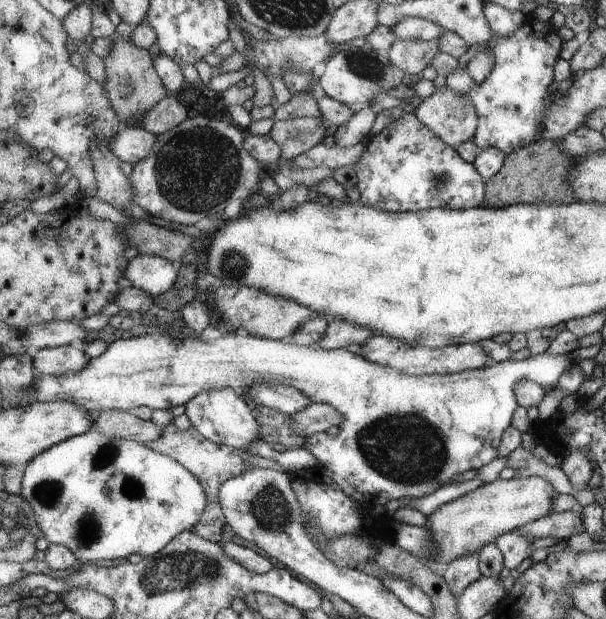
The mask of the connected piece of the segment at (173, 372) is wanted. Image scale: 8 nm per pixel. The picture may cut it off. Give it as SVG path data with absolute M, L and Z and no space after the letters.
M153 333L152 335L143 335L138 337L131 337L129 339L117 339L108 345L105 353L99 355L99 357L90 358L89 363L85 363L85 367L79 371L79 373L63 373L63 375L42 375L35 381L33 389L35 389L35 395L29 399L32 403L43 403L52 401L71 401L73 405L79 405L83 411L88 411L92 415L96 416L97 413L106 410L123 410L130 411L138 408L139 406L151 407L151 409L166 409L171 407L177 407L177 405L186 404L187 401L193 399L197 393L201 391L213 391L213 389L223 389L223 387L231 387L236 391L241 391L247 387L253 387L253 385L263 384L283 384L291 386L301 391L303 395L307 395L313 403L327 403L329 407L337 409L337 413L343 415L343 423L339 423L340 432L337 436L330 436L326 433L320 433L319 435L309 436L307 439L307 451L313 453L313 457L319 463L321 467L321 473L324 478L333 479L335 483L351 498L358 501L360 504L370 508L377 505L384 505L388 501L397 501L397 499L405 499L405 497L425 497L437 491L439 487L451 483L455 475L459 473L465 473L469 470L477 470L479 467L493 462L493 459L497 457L497 451L499 451L499 443L501 443L501 435L503 431L511 425L511 415L515 413L515 409L519 407L517 400L515 399L515 383L519 383L521 379L531 379L531 381L537 381L541 387L555 388L559 377L567 371L571 371L571 365L575 363L575 360L571 355L549 355L548 352L531 356L529 359L523 361L509 361L504 362L492 362L490 366L485 366L482 369L471 369L459 373L445 374L445 375L411 375L408 373L401 373L397 369L391 369L391 367L381 367L381 365L375 365L375 363L369 363L367 359L363 359L358 354L354 354L345 348L324 350L315 349L311 346L299 346L297 344L283 343L280 340L272 340L269 338L250 336L238 336L237 334L222 333L218 339L209 341L201 341L199 336L189 337L184 335L182 337L171 337L171 335L161 335L159 333Z

